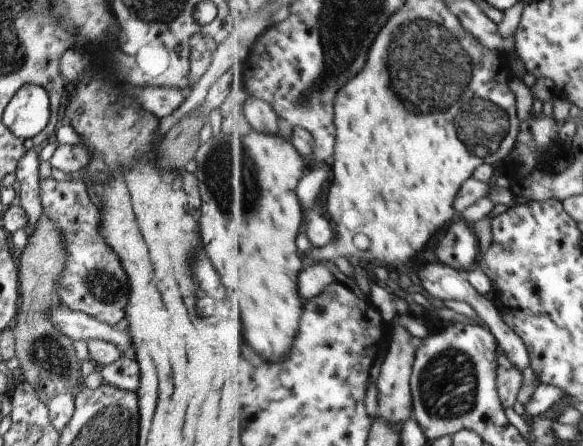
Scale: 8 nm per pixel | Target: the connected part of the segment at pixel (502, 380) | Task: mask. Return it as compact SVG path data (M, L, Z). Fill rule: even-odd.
M501 347L499 349L499 370L496 371L496 387L498 387L498 397L503 407L514 407L518 401L518 391L522 387L522 373L510 362Z

